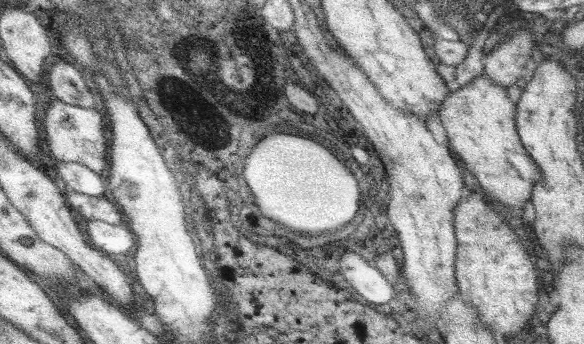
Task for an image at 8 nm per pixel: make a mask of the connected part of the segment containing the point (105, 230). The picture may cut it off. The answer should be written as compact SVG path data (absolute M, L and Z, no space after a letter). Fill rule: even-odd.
M93 221L87 222L87 228L83 228L83 231L88 236L90 246L109 256L127 254L136 247L135 235L125 224L111 225Z

